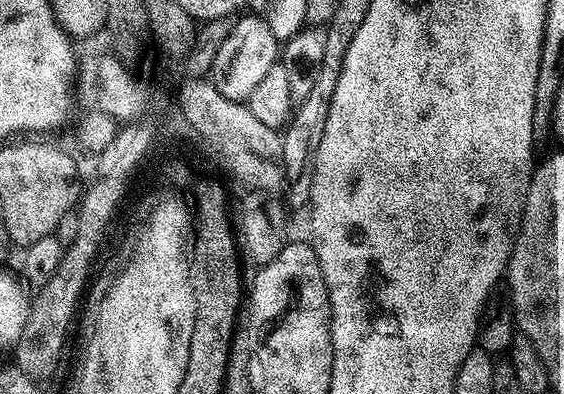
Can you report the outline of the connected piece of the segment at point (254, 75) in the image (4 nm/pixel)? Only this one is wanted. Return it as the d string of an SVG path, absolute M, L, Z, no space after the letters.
M265 16L241 17L233 22L231 34L221 44L220 51L213 53L214 62L208 77L213 81L216 91L224 95L224 99L246 103L249 102L252 91L256 91L264 79L265 73L279 60L280 42L272 35Z

